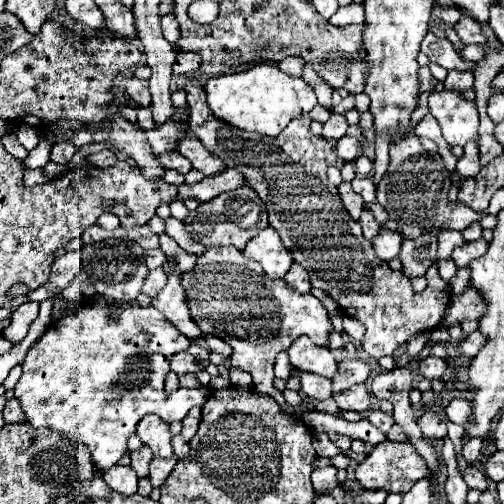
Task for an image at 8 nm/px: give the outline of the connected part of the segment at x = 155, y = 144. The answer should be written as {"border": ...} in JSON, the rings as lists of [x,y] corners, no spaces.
{"border":[[[166,120],[160,128],[146,130],[146,138],[148,138],[148,144],[152,146],[152,150],[154,150],[156,156],[158,156],[158,154],[162,154],[162,152],[176,150],[176,142],[178,142],[178,138],[182,136],[184,130],[186,130],[184,124]]]}

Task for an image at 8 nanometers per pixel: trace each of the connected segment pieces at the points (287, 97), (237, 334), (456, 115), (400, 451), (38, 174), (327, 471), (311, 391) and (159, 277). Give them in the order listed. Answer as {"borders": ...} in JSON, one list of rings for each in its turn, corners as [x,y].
{"borders":[[[[256,64],[246,72],[210,78],[204,90],[208,94],[208,106],[220,120],[266,136],[278,136],[292,118],[308,114],[316,106],[314,88],[300,76],[284,74],[276,64]]],[[[214,246],[214,248],[206,248],[204,254],[196,254],[194,270],[184,272],[180,282],[184,284],[184,290],[188,292],[188,310],[192,312],[192,318],[196,320],[202,334],[220,336],[224,342],[228,342],[234,350],[230,356],[230,364],[234,368],[248,372],[254,378],[256,390],[272,396],[282,406],[282,400],[286,398],[282,396],[282,392],[278,392],[272,386],[274,360],[280,352],[286,352],[290,344],[302,334],[312,338],[314,344],[326,346],[328,334],[332,332],[332,322],[328,318],[326,308],[320,304],[320,300],[312,296],[310,292],[308,294],[296,292],[284,280],[268,278],[258,262],[248,260],[238,248],[228,248],[228,246]]],[[[438,92],[428,98],[430,114],[438,120],[442,136],[448,144],[464,146],[470,140],[478,142],[478,110],[460,92]]],[[[392,440],[376,444],[374,450],[366,456],[366,460],[356,468],[356,480],[362,484],[362,488],[366,490],[384,488],[384,492],[398,492],[398,494],[408,492],[412,484],[416,484],[426,476],[430,476],[430,470],[426,466],[426,460],[416,452],[416,448],[412,448],[412,444],[408,442],[392,442]]],[[[26,170],[24,174],[24,184],[26,186],[36,186],[36,184],[44,184],[48,182],[50,176],[44,170]]],[[[314,468],[312,472],[312,484],[316,490],[330,490],[336,500],[340,500],[340,490],[338,490],[338,478],[336,478],[336,468]]],[[[302,372],[300,380],[302,380],[302,388],[300,390],[304,394],[314,396],[318,400],[324,400],[324,398],[332,396],[332,388],[330,388],[330,380],[328,378],[316,376],[316,374],[310,374],[310,372]]],[[[156,268],[156,270],[152,270],[152,272],[144,278],[144,288],[142,288],[142,292],[148,294],[150,298],[154,298],[156,292],[164,288],[164,284],[166,284],[166,274],[164,274],[162,268]]]]}

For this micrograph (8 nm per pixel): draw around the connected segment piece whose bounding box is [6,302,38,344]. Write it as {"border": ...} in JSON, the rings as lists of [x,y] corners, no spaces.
{"border":[[[24,302],[22,306],[18,306],[14,310],[14,314],[10,316],[10,334],[6,334],[6,340],[10,342],[20,342],[26,332],[28,332],[28,326],[30,322],[38,316],[38,304],[36,302]]]}

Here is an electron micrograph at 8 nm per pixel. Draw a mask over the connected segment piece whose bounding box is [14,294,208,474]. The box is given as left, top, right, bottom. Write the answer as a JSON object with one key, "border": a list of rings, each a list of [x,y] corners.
{"border":[[[94,294],[90,300],[80,302],[78,308],[76,308],[72,314],[66,314],[66,316],[54,320],[54,322],[48,326],[48,330],[42,334],[42,338],[30,346],[30,350],[28,350],[28,354],[26,354],[26,360],[24,360],[24,364],[22,364],[22,376],[20,376],[20,380],[18,380],[16,388],[14,388],[14,392],[16,392],[16,398],[20,400],[22,410],[26,412],[28,422],[30,422],[32,426],[36,426],[36,428],[50,428],[50,430],[62,434],[64,438],[74,440],[74,442],[86,446],[88,452],[90,452],[90,456],[92,456],[92,462],[94,462],[98,474],[102,474],[102,472],[108,470],[110,466],[118,464],[118,460],[126,454],[126,440],[134,434],[136,424],[138,424],[146,414],[156,414],[156,416],[160,416],[166,424],[172,424],[172,422],[180,422],[180,420],[188,414],[188,410],[190,410],[192,406],[202,406],[202,404],[206,402],[208,389],[179,388],[176,392],[166,392],[166,388],[164,388],[166,374],[170,372],[170,358],[172,358],[176,352],[186,350],[188,346],[190,346],[190,340],[188,340],[182,332],[178,332],[172,324],[168,324],[168,320],[164,318],[164,314],[162,314],[162,312],[156,312],[156,308],[152,308],[152,306],[138,306],[136,302],[134,302],[134,304],[116,304],[116,302],[106,300],[106,298],[100,296],[100,294]]]}

